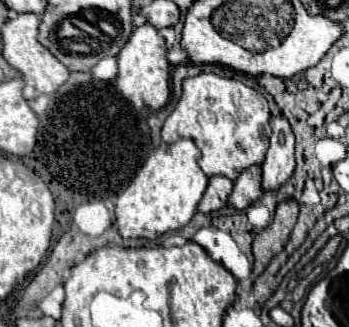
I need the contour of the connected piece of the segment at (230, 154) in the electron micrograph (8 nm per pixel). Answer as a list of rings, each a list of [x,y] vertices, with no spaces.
[[[199,74],[193,78],[183,80],[183,94],[175,106],[175,110],[167,116],[163,128],[161,128],[161,138],[163,142],[171,144],[177,142],[179,138],[189,138],[197,144],[201,158],[199,166],[205,172],[205,176],[227,176],[229,180],[235,180],[245,168],[253,164],[261,164],[267,148],[269,148],[269,104],[267,100],[253,88],[245,86],[243,82],[235,78],[221,78],[215,74]]]

